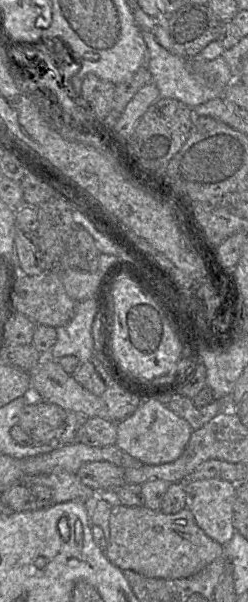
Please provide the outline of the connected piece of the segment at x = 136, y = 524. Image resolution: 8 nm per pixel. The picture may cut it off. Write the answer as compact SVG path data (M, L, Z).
M118 505L112 507L109 527L110 541L105 552L107 559L122 571L130 570L147 578L188 578L224 554L224 546L209 538L198 527L187 508L170 515L144 506Z

